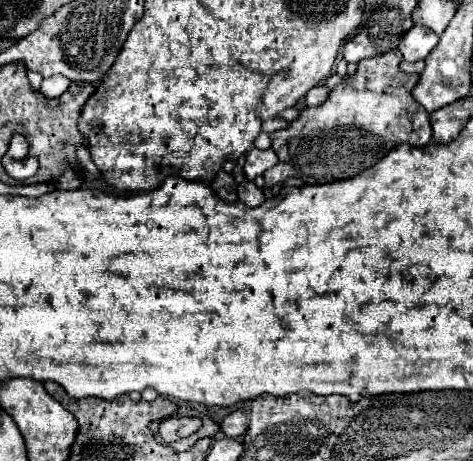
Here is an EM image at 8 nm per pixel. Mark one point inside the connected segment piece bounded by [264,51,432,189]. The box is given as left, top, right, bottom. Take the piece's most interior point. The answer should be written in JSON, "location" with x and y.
{"location":[371,112]}

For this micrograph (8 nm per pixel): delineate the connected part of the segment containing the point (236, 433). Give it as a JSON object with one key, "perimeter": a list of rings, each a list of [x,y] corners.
{"perimeter":[[[232,411],[228,417],[224,417],[224,421],[220,423],[220,429],[226,437],[240,437],[246,433],[248,429],[248,417],[242,411]]]}

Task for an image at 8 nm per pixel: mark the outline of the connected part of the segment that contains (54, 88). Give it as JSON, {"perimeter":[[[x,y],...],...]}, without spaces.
{"perimeter":[[[48,77],[42,81],[40,93],[46,97],[60,97],[68,89],[70,81],[66,77]]]}

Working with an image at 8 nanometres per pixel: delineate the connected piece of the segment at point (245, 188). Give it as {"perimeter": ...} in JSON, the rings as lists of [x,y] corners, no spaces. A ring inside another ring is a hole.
{"perimeter":[[[242,181],[238,185],[238,199],[242,203],[246,203],[248,207],[258,207],[258,205],[262,205],[266,201],[262,189],[258,189],[252,181]]]}

